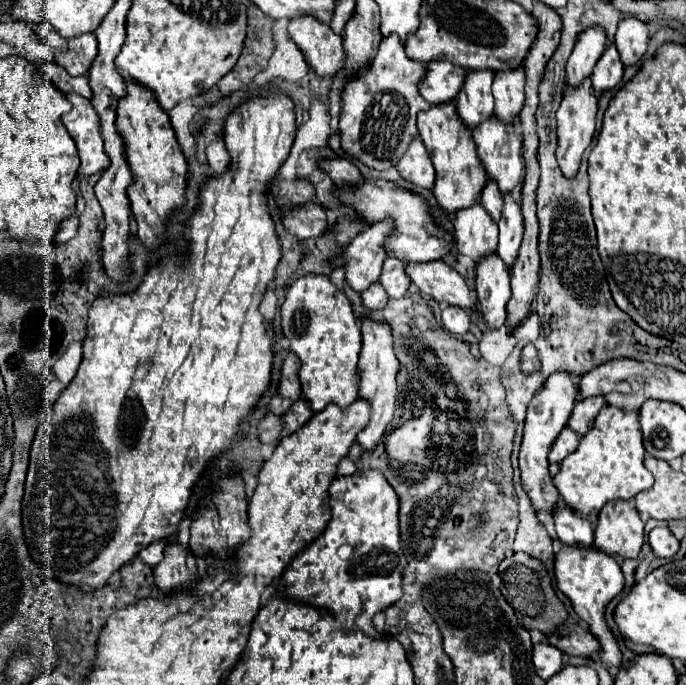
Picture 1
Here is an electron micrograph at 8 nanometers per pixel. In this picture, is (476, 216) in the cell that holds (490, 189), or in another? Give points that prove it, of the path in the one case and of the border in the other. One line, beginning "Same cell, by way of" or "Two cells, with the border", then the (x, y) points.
Two cells, with the border (479, 201), (482, 203), (482, 206), (484, 206), (484, 208), (486, 209), (486, 212), (489, 214), (489, 217), (492, 217), (498, 223)

